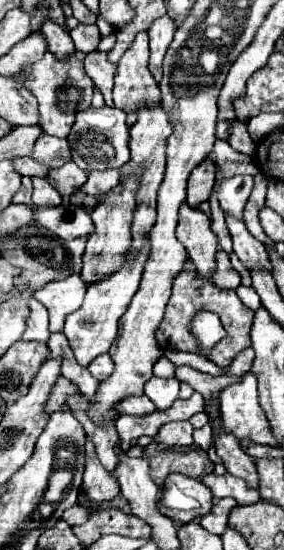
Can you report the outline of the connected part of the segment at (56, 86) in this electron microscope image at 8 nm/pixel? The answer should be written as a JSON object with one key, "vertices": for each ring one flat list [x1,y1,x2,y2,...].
{"vertices":[[45,53,41,61,33,63,31,73,27,73,25,87,37,97,39,101,39,115,41,115,41,129,49,135,65,139,75,123,75,113,87,109,91,105,93,95,93,81,87,77,83,69,83,55,75,53,65,61,59,61,53,53]]}

